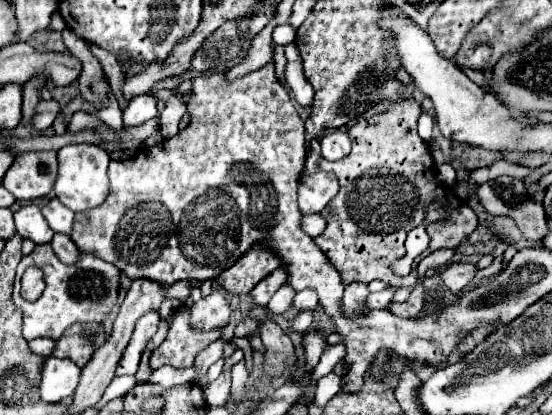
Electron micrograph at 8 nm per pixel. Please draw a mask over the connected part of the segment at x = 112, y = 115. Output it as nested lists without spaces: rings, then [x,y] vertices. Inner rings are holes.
[[[108,91],[108,99],[110,108],[101,108],[94,115],[119,133],[123,129],[122,112],[113,91]]]

